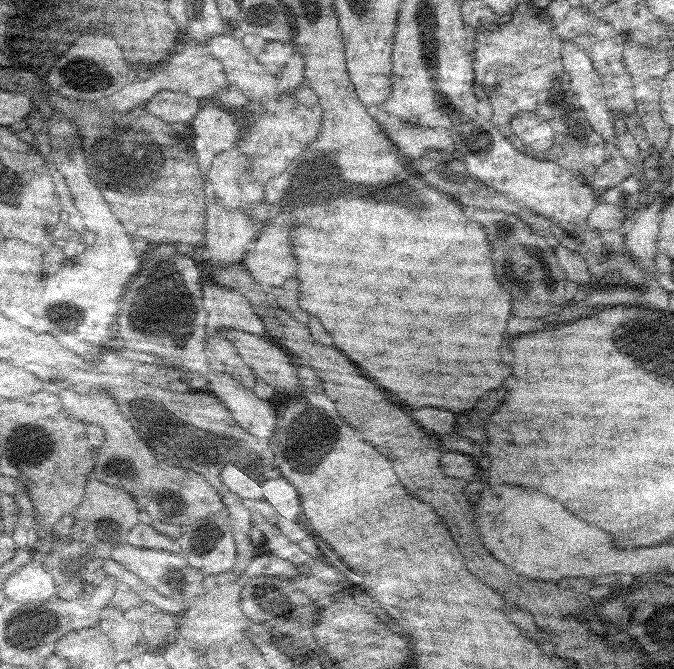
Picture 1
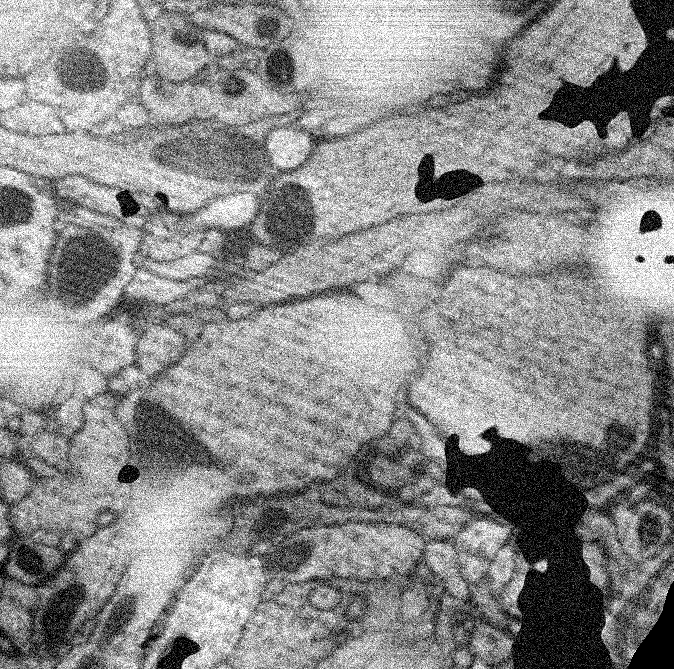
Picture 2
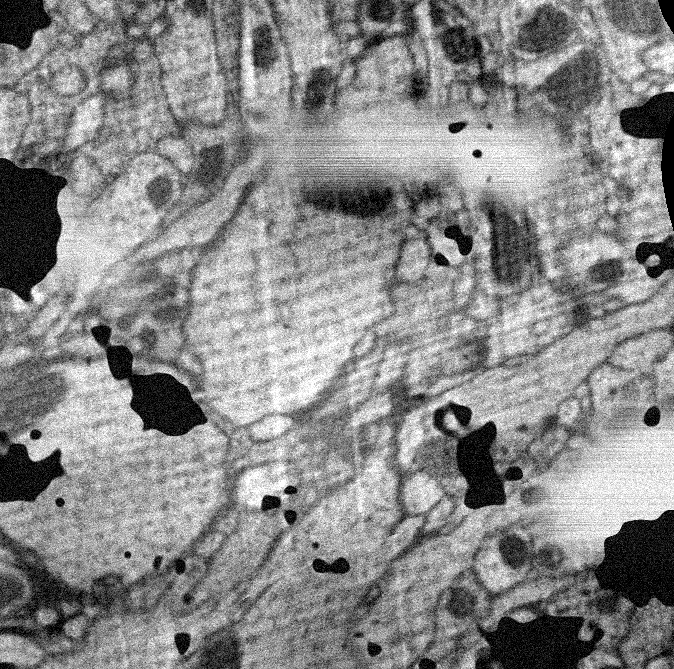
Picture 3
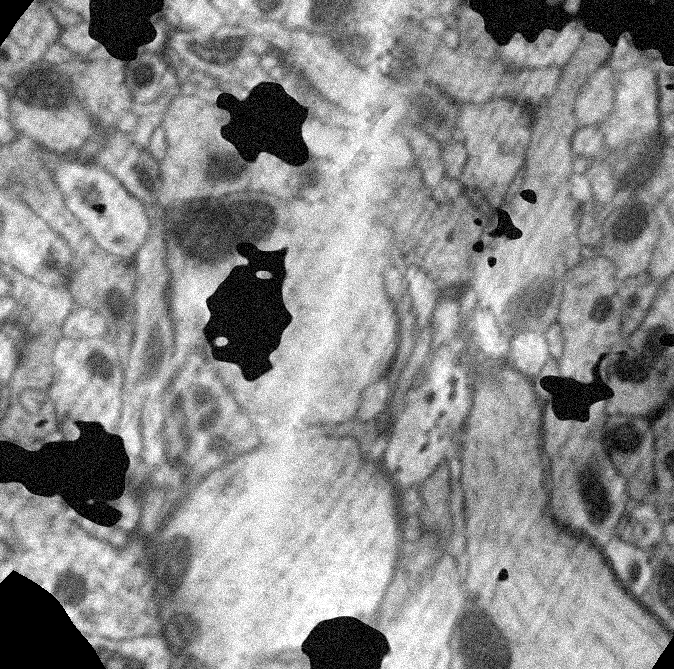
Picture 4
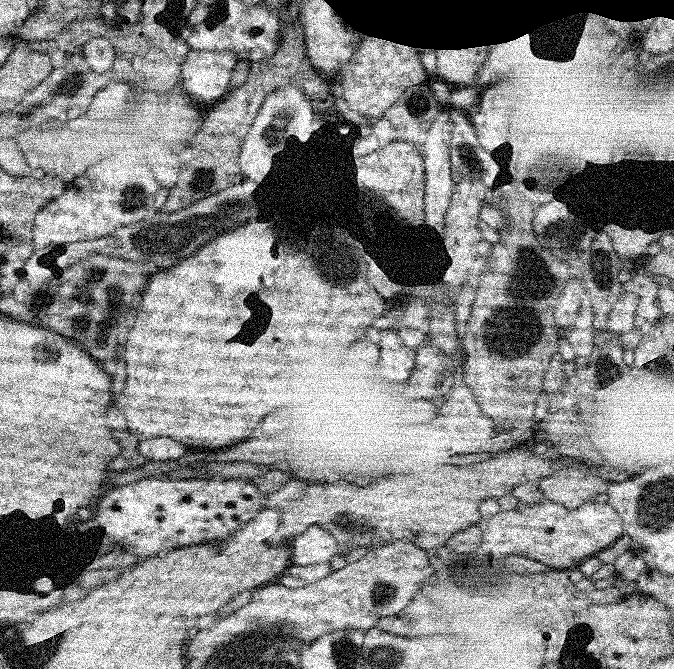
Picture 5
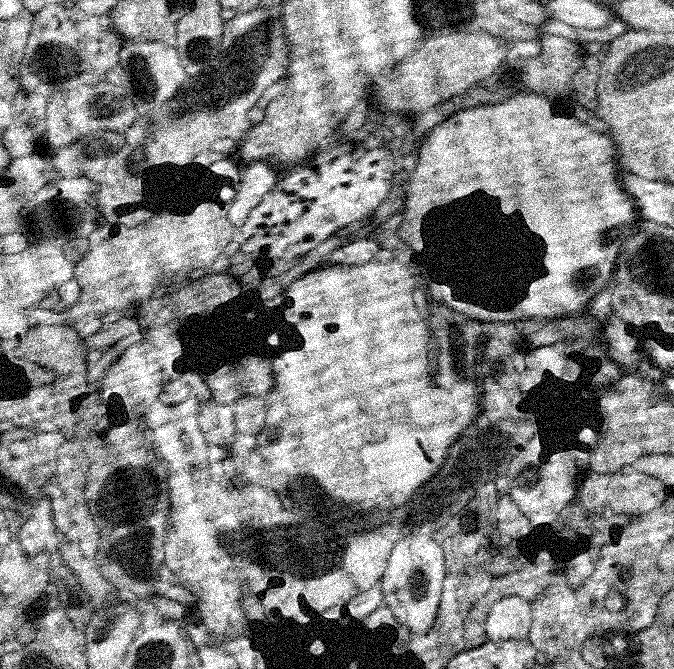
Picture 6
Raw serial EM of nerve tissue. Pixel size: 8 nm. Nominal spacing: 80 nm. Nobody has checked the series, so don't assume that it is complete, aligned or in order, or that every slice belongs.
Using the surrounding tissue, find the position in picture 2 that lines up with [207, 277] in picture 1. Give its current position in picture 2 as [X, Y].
[114, 308]

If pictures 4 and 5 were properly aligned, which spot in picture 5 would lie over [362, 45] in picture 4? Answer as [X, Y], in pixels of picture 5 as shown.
[538, 280]

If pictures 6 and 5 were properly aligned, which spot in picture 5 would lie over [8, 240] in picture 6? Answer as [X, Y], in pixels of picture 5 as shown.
[527, 570]

